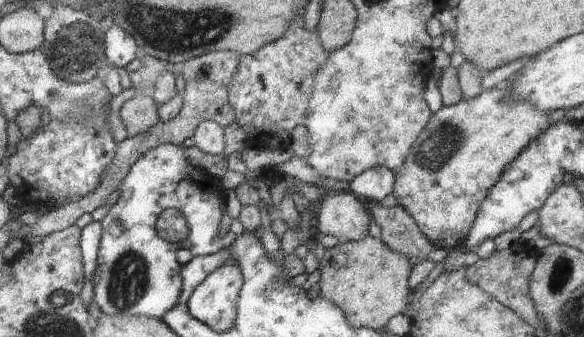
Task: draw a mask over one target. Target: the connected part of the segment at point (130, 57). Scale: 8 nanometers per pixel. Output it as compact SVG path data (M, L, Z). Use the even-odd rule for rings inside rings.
M114 25L105 36L108 60L116 67L125 69L141 56L141 48L135 35Z

